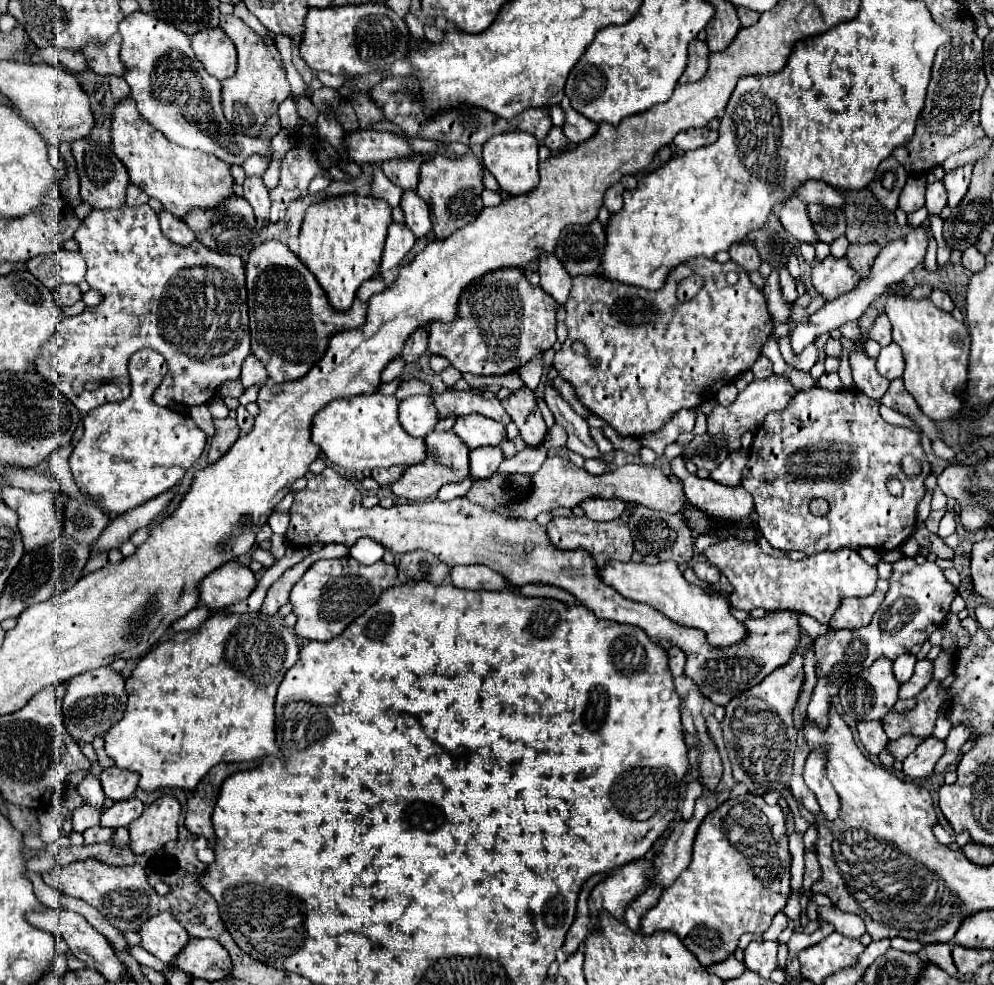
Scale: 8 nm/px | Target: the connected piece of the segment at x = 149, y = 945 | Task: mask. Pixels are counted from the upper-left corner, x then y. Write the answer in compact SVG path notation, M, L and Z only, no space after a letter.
M162 911L158 917L146 921L138 933L142 937L142 947L166 965L170 965L190 941L186 929L170 911Z

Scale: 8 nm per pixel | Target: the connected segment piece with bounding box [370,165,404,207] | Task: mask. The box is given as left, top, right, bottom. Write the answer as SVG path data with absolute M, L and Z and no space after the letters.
M374 165L372 167L372 173L374 173L374 181L372 181L372 191L370 191L370 197L376 197L376 199L384 199L388 201L392 207L396 207L400 203L400 197L402 197L402 189L398 189L394 183L390 183L384 173L380 171L380 165Z

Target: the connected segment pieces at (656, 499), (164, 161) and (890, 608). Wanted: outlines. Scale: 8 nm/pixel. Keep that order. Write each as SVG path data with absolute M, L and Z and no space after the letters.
M548 457L538 469L538 473L532 475L532 485L530 485L528 495L520 503L506 507L504 517L532 521L540 513L548 513L554 509L574 509L582 501L592 499L592 497L606 497L606 499L616 497L622 501L640 503L640 505L666 511L666 513L682 511L682 501L686 501L682 487L678 483L670 483L668 477L658 467L652 467L652 465L624 465L616 471L592 477L590 473L586 473L584 467L576 467L570 459Z
M130 97L122 99L114 109L112 147L118 159L128 169L130 181L142 187L148 197L162 201L166 211L170 211L178 219L184 219L184 215L194 209L218 209L226 199L236 195L236 183L226 161L164 141L162 133L142 121Z
M902 549L882 553L882 561L896 563L888 579L890 589L878 613L874 613L872 623L864 629L830 629L826 635L814 641L818 685L808 705L808 717L822 725L822 729L826 727L826 709L830 707L830 699L838 693L840 685L846 683L854 675L854 671L870 667L882 655L896 659L898 655L908 653L914 645L922 645L930 637L930 633L942 627L942 621L950 611L950 603L958 593L956 587L946 581L942 569L936 563L918 565L910 557L902 559Z

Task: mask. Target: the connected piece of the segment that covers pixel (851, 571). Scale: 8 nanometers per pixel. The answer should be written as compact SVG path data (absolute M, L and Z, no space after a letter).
M726 539L722 543L710 545L704 551L706 559L712 561L732 583L734 591L730 593L730 605L734 609L742 609L742 611L752 611L754 607L762 607L766 611L774 611L774 609L794 609L794 611L802 611L808 613L810 617L818 619L820 623L828 623L832 613L836 611L836 607L842 603L842 599L846 597L866 597L876 589L876 581L878 581L878 573L876 567L868 565L858 553L850 551L850 549L838 549L838 551L826 551L826 553L816 553L812 557L806 557L802 561L792 561L790 557L772 557L766 555L756 541L742 541L742 539Z

